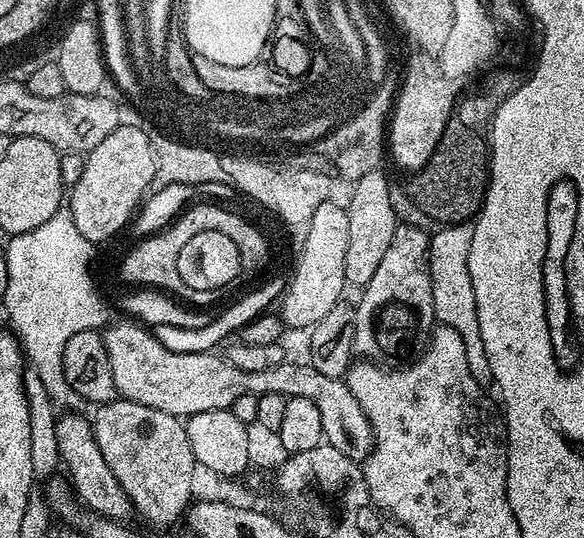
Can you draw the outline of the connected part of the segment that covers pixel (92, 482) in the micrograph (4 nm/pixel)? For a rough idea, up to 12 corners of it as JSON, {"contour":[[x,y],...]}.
{"contour":[[79,412],[56,419],[62,467],[78,503],[127,522],[131,500]]}

